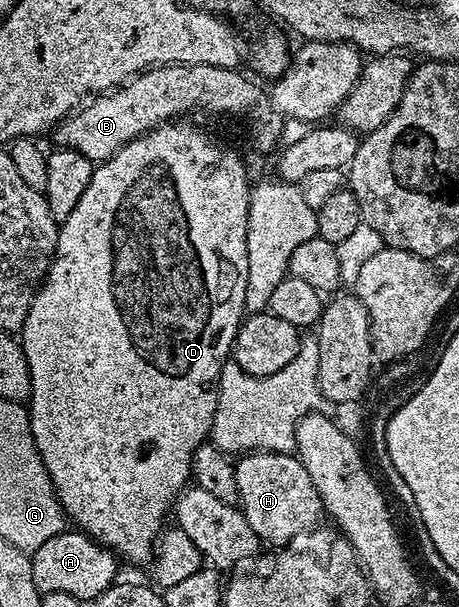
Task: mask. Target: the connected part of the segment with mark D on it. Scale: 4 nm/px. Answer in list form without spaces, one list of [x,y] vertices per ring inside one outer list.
[[[175,119],[167,124],[158,126],[145,133],[142,137],[128,142],[120,151],[112,155],[112,159],[101,162],[95,168],[92,175],[92,183],[88,183],[88,191],[84,191],[84,196],[80,198],[80,203],[68,215],[68,219],[61,222],[58,231],[58,246],[54,252],[54,260],[50,262],[50,269],[46,272],[46,280],[43,281],[38,289],[38,294],[32,299],[32,307],[28,307],[28,319],[24,319],[20,330],[20,344],[26,362],[30,368],[30,399],[28,408],[30,410],[30,434],[34,440],[36,451],[48,471],[51,483],[54,484],[54,493],[58,501],[62,504],[62,512],[68,518],[71,526],[77,527],[85,533],[91,541],[98,542],[104,549],[109,549],[111,553],[117,555],[123,562],[131,561],[134,565],[142,565],[151,560],[156,548],[156,542],[163,532],[164,526],[168,521],[168,514],[173,510],[175,501],[182,494],[183,489],[187,488],[188,482],[192,477],[194,468],[194,452],[207,444],[210,436],[210,428],[214,426],[214,416],[218,406],[218,380],[222,374],[222,367],[231,356],[234,340],[238,334],[238,328],[242,325],[246,308],[246,288],[248,287],[248,217],[250,215],[250,190],[252,182],[246,174],[246,165],[230,149],[225,149],[222,145],[217,145],[204,130],[198,125],[193,125],[190,119]]]

